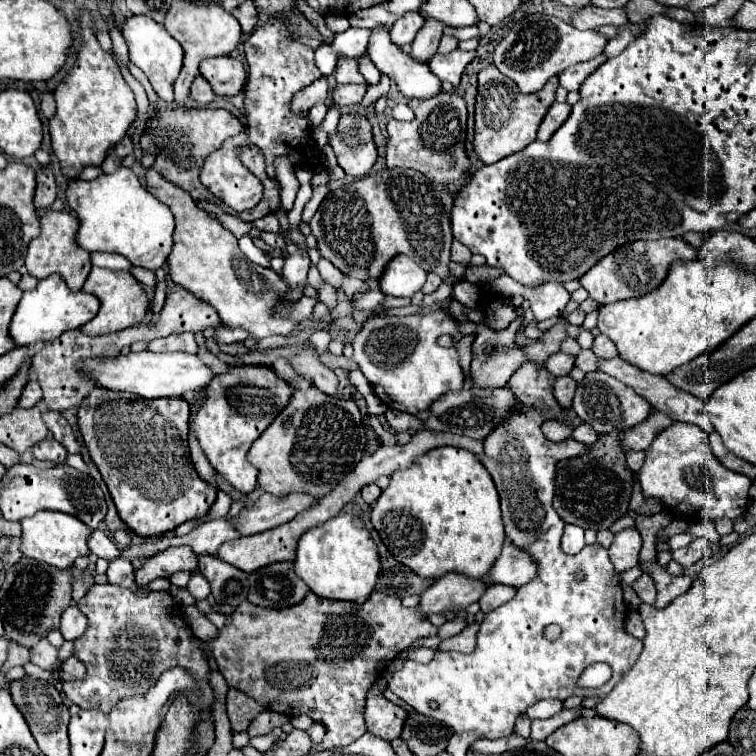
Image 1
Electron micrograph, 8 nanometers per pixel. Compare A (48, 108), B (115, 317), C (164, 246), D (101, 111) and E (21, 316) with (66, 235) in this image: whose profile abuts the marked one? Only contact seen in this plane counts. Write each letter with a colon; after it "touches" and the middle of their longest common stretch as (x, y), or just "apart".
A: apart
B: touches (86, 278)
C: touches (76, 235)
D: apart
E: touches (62, 280)

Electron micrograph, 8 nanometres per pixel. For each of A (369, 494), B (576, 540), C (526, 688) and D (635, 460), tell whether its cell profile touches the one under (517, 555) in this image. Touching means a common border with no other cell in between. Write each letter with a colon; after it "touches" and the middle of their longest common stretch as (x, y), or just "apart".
A: apart
B: apart
C: touches (529, 555)
D: apart

